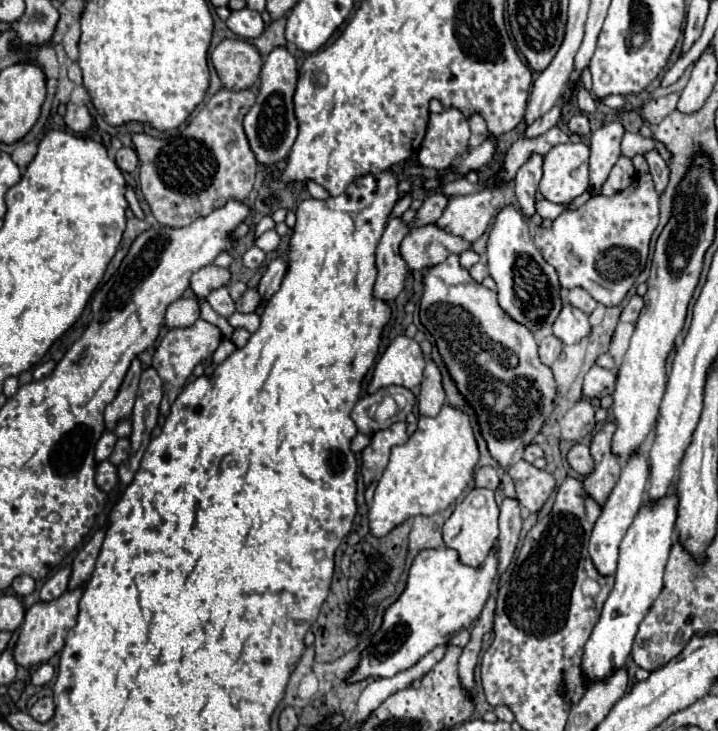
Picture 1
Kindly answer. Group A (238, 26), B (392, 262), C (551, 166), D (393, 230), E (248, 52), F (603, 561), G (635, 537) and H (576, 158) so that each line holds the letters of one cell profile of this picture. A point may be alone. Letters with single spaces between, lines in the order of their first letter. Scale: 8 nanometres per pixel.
A
B D
C H
E
F
G

